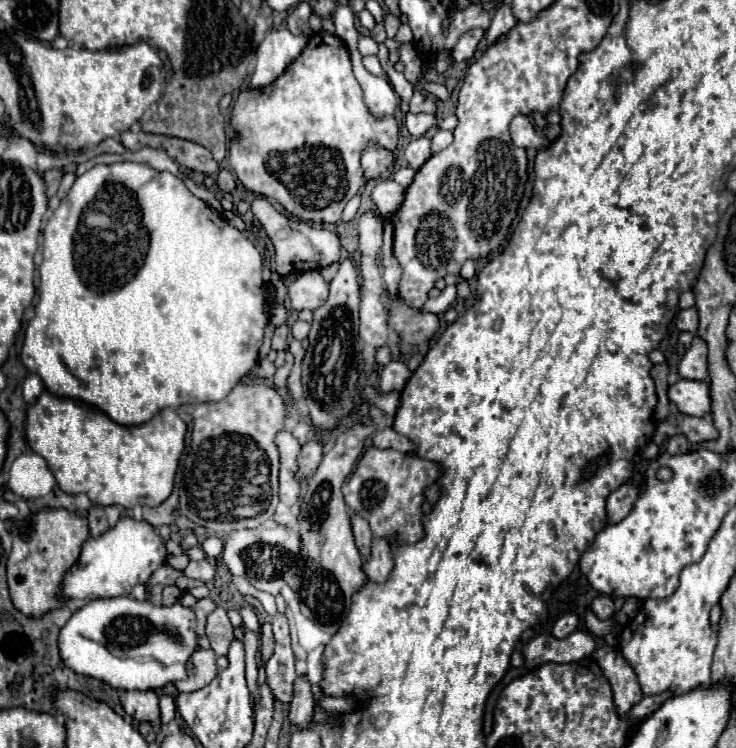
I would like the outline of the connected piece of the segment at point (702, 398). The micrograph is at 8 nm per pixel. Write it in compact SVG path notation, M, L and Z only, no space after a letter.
M678 380L668 390L668 398L688 416L708 416L710 412L710 384L704 380Z

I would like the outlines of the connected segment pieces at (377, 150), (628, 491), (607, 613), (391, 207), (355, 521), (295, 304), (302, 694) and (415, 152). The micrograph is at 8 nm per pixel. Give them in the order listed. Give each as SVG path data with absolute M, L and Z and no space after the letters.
M368 140L362 150L362 168L364 168L364 178L380 178L382 172L386 172L394 164L394 156L388 148L380 146L376 140Z
M624 484L618 490L614 490L606 500L606 524L618 524L624 516L628 516L634 500L638 496L638 490L632 484Z
M600 594L592 602L592 610L600 620L608 620L614 614L614 600L610 596L606 596L606 594Z
M388 178L388 180L380 180L376 184L372 198L374 198L374 204L378 206L380 214L384 218L390 218L398 210L398 204L402 204L404 194L406 194L406 188L400 186L398 182L394 182L392 178Z
M352 514L352 528L354 528L354 540L356 540L356 546L358 546L360 554L364 558L370 556L370 540L372 540L370 526L366 524L366 520L362 520L360 516Z
M304 272L288 286L290 306L298 312L304 308L316 310L326 302L326 296L328 296L328 284L318 272Z
M298 676L294 682L294 700L290 704L288 720L296 730L310 728L310 724L314 724L314 698L306 676Z
M420 136L420 138L412 140L406 146L404 156L408 160L408 166L414 168L414 170L418 170L430 158L430 138L428 136Z

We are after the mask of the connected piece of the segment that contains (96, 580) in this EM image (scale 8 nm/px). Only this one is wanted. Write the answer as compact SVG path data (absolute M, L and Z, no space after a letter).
M120 518L114 528L98 538L88 538L82 546L82 554L78 562L70 568L62 582L62 594L66 600L70 598L110 598L130 594L134 584L144 584L150 574L162 566L166 558L166 548L162 538L154 532L148 522L138 522L134 518Z

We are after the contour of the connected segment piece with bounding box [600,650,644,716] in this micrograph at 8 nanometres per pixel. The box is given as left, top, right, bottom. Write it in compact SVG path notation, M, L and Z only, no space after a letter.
M600 650L600 668L610 680L616 710L620 716L624 716L632 704L640 702L644 696L638 684L638 676L634 676L634 670L630 664L626 664L626 658L618 650Z

